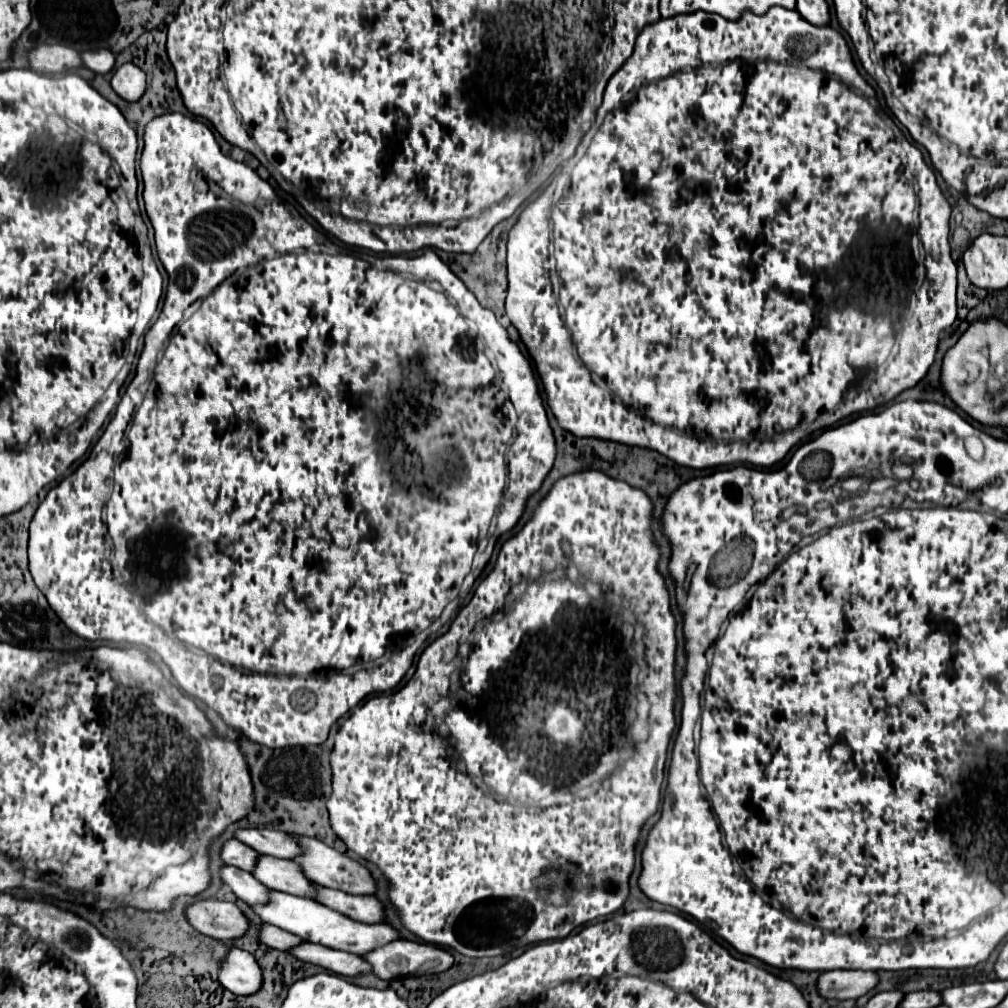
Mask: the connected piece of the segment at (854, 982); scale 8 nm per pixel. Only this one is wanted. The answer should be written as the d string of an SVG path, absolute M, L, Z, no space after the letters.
M832 970L822 972L816 980L816 990L822 998L856 1000L878 984L876 972L864 970Z

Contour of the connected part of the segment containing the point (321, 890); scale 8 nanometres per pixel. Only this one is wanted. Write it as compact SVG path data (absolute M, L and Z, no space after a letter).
M314 886L314 900L364 924L378 924L382 922L384 908L374 896L356 896L346 894L342 890L332 890L326 886Z

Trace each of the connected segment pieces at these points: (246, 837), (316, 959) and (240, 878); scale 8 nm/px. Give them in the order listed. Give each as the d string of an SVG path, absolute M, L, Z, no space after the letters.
M238 828L234 838L252 846L260 854L270 854L276 858L294 858L300 850L284 832L268 828Z
M300 942L298 946L292 946L290 950L286 950L286 954L292 954L294 958L300 958L302 962L322 966L340 976L358 976L362 972L370 972L370 964L362 962L362 958L358 958L356 954L326 948L312 942Z
M222 866L220 868L220 878L246 904L266 902L268 888L262 886L250 872L244 872L244 870L236 868L236 866Z

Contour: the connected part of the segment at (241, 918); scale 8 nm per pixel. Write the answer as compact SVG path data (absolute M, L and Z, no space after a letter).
M222 900L192 902L186 906L184 914L198 932L216 940L240 938L248 928L246 916L234 904Z

